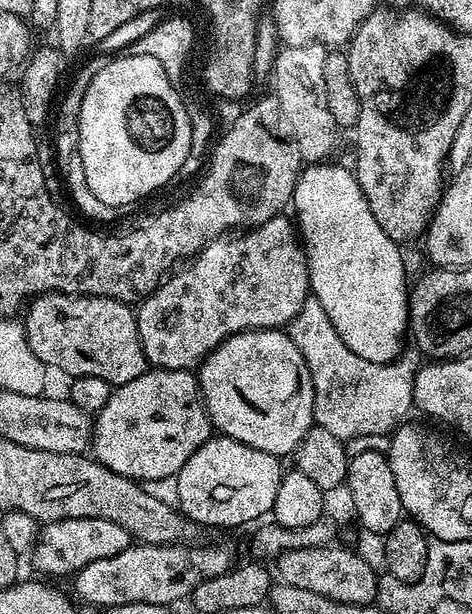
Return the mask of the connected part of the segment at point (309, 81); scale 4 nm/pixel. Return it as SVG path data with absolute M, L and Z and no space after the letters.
M321 44L283 47L274 60L273 99L278 102L281 119L290 127L289 139L298 152L299 161L307 165L327 159L334 148L336 125L332 114L322 102L322 70L327 49Z

